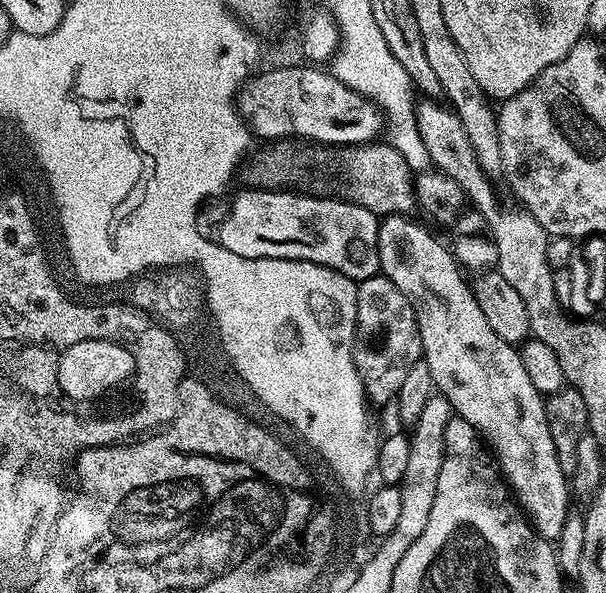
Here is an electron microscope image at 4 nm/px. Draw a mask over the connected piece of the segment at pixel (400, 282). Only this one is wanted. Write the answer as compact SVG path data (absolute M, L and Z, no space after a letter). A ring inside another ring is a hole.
M407 214L382 217L379 225L379 237L377 238L377 246L379 247L379 267L382 275L388 276L415 305L416 314L419 317L420 334L423 339L422 359L426 360L429 370L433 370L436 389L450 401L452 409L454 409L462 419L470 422L470 424L481 433L484 441L486 441L490 446L492 453L497 457L500 471L503 473L504 479L508 483L508 487L511 488L512 495L515 496L519 506L531 519L532 527L535 532L549 541L556 541L564 529L568 514L571 511L571 505L569 505L571 488L568 477L566 477L561 470L560 463L557 460L556 447L553 445L553 438L549 431L546 399L540 394L533 382L531 382L529 374L526 373L524 363L521 362L518 349L499 337L499 334L493 330L493 326L489 324L489 320L487 320L485 314L481 310L481 306L477 302L474 287L472 287L470 283L467 285L466 282L463 281L463 276L465 276L464 269L460 267L459 262L455 259L452 249L448 246L447 249L429 229L422 228L417 221L411 219L415 218L412 218Z

